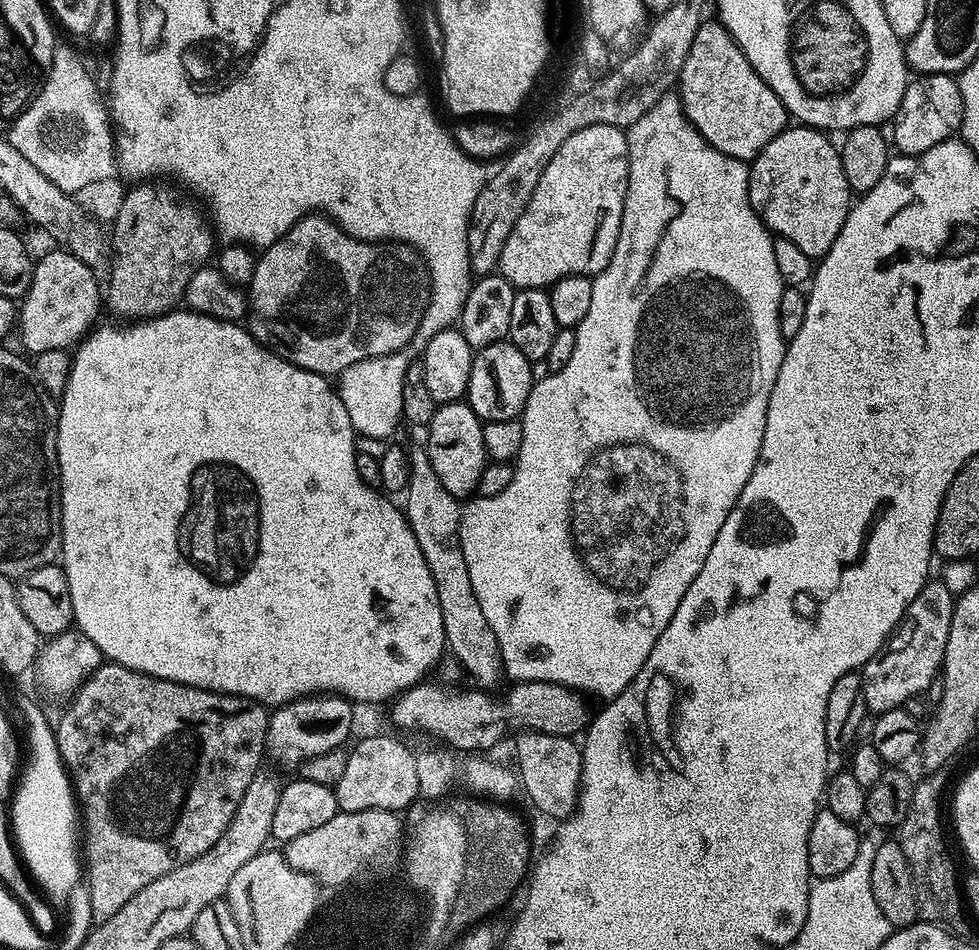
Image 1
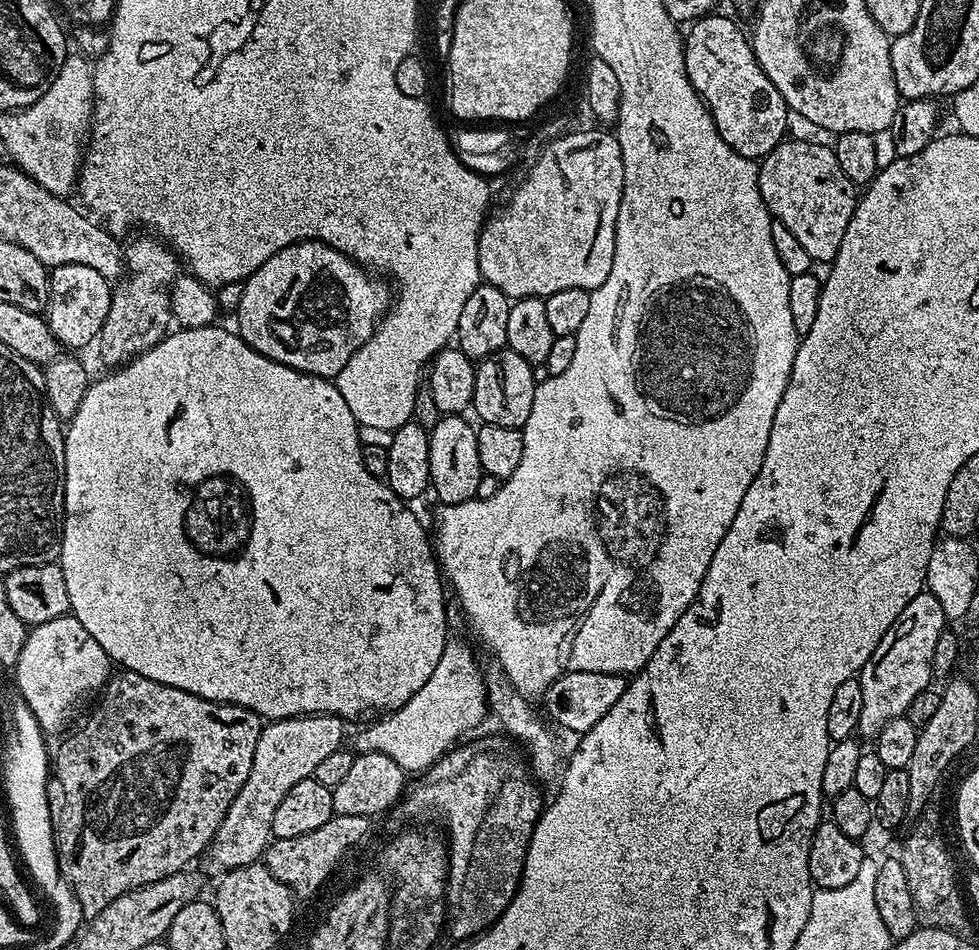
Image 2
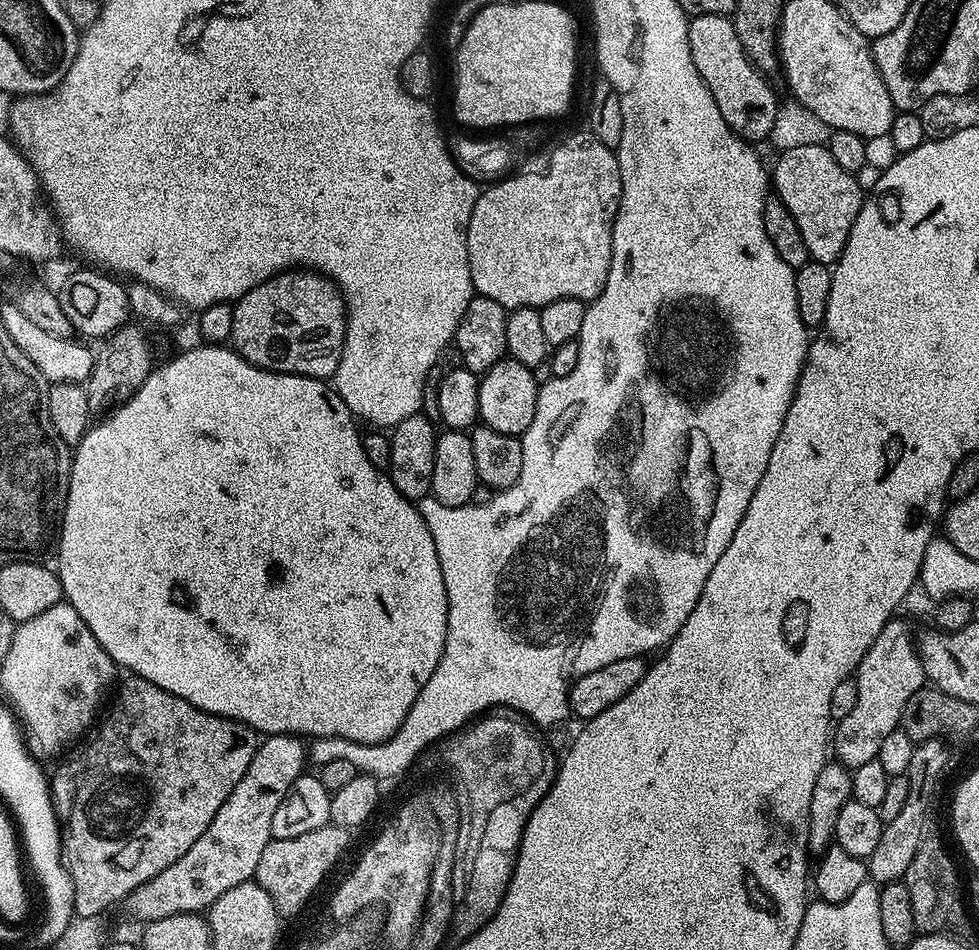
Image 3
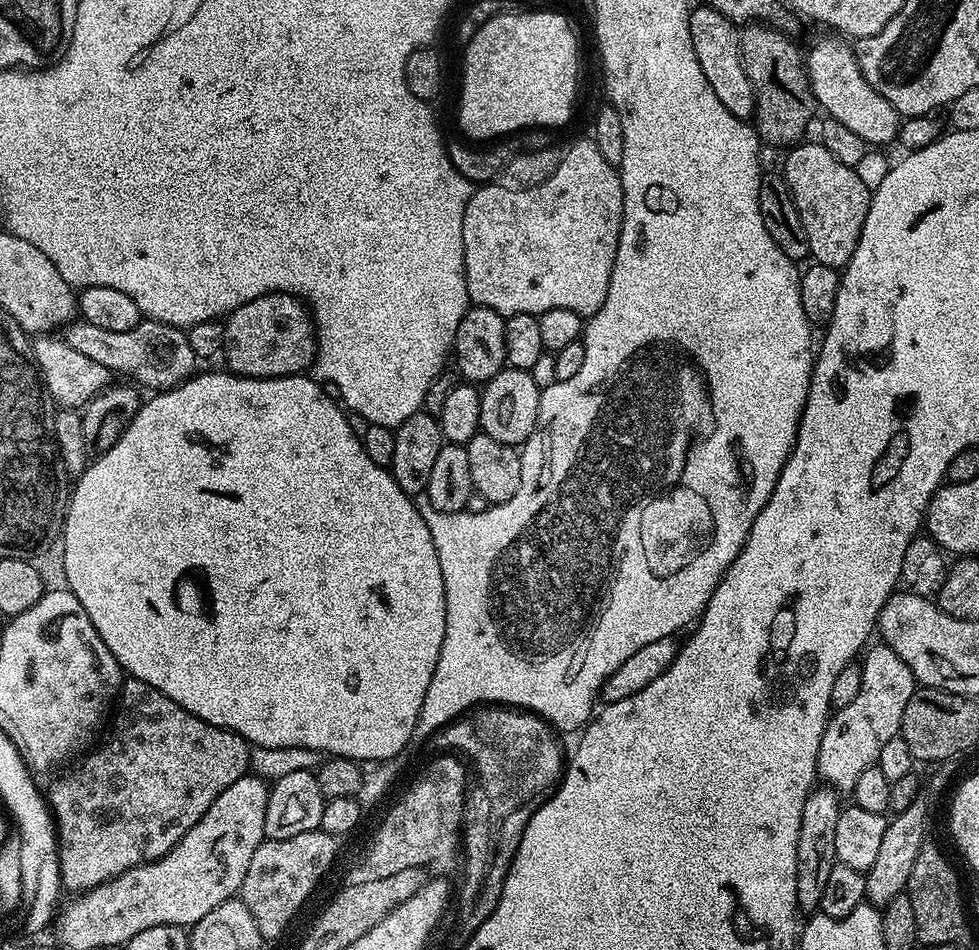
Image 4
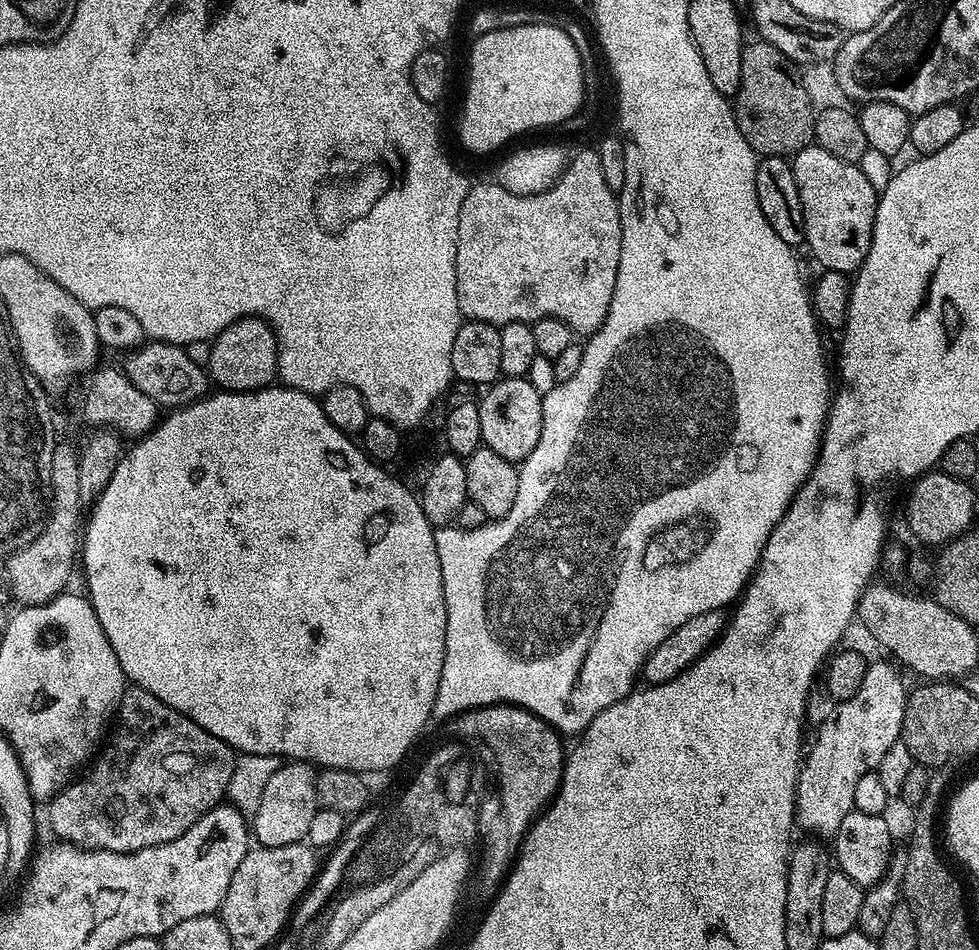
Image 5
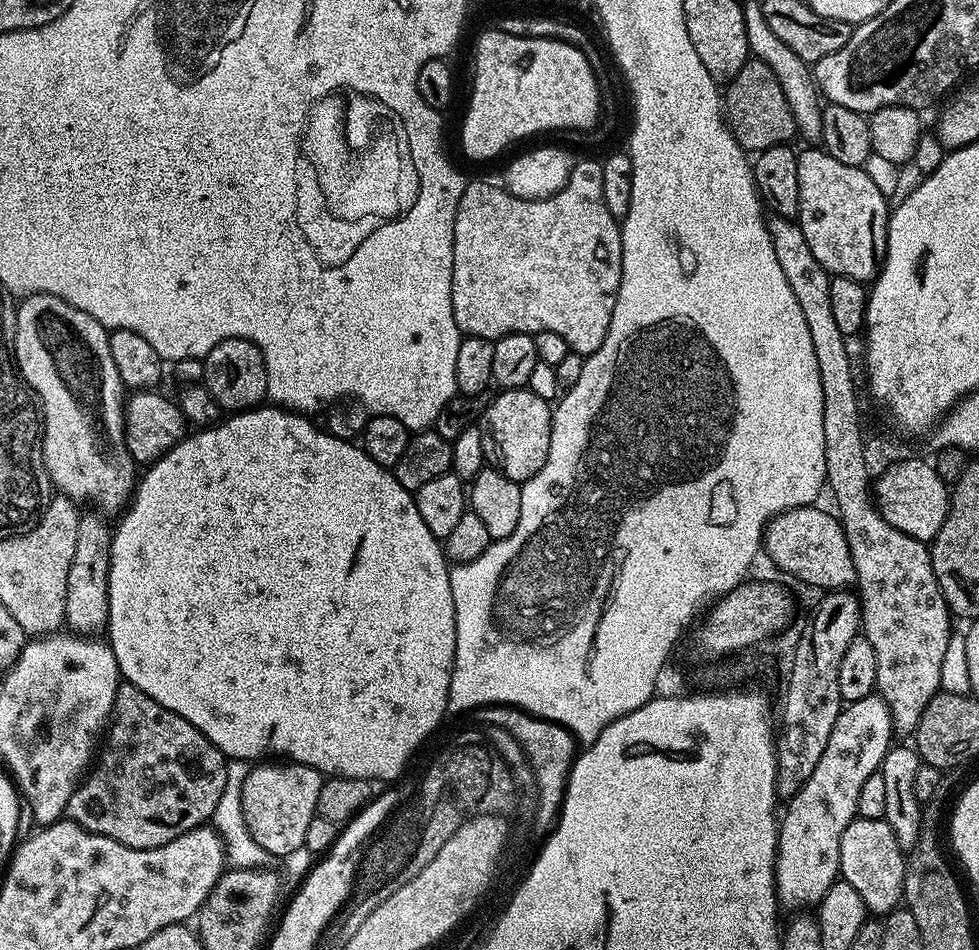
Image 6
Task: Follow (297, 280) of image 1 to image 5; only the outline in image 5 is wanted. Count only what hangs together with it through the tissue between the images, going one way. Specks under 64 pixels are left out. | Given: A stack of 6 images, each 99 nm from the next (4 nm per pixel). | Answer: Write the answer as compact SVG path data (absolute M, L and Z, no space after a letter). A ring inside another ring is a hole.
M247 316L222 330L211 341L210 362L206 369L209 377L216 380L225 392L254 392L269 387L278 376L278 354L280 346L276 334L267 320L258 316Z

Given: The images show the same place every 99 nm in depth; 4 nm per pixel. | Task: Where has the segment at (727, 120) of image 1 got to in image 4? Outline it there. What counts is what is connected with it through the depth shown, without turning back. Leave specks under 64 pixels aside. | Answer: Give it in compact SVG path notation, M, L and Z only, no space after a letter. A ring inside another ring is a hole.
M703 6L693 7L688 13L690 26L690 42L694 42L694 54L698 54L698 66L702 66L702 74L706 74L706 82L710 82L710 90L718 94L718 102L734 114L734 118L751 121L756 114L756 95L750 78L746 78L746 70L742 66L740 53L740 34L737 25L731 24L718 10Z

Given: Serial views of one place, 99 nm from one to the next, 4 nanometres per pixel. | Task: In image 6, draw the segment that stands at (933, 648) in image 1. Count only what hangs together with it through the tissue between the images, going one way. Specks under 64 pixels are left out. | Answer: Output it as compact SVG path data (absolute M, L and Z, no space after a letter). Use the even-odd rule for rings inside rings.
M873 694L861 700L845 703L843 707L841 707L838 718L834 722L834 730L830 730L830 742L826 742L826 750L822 750L822 759L819 760L818 766L814 766L814 774L810 774L810 778L806 778L806 782L802 787L787 801L788 813L786 813L785 816L783 813L782 819L778 824L778 842L776 843L776 899L781 909L811 909L813 906L819 905L820 900L826 894L826 890L830 890L830 886L836 883L840 876L840 847L842 846L842 834L846 830L846 826L850 826L850 822L857 819L858 813L856 807L858 806L858 794L862 791L862 782L866 782L866 778L870 778L870 774L880 771L880 764L886 758L888 749L893 747L894 740L892 740L892 736L894 737L892 715L886 706L886 702L880 695Z

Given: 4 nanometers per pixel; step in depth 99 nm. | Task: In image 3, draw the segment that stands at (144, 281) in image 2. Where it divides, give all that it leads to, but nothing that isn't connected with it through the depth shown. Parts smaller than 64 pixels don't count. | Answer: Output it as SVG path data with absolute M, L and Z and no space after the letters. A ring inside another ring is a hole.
M129 322L123 328L112 333L103 341L104 344L94 356L92 373L88 375L86 389L89 398L89 410L92 414L107 414L117 406L129 400L146 382L146 378L152 373L154 361L152 361L152 344L144 337L141 325Z

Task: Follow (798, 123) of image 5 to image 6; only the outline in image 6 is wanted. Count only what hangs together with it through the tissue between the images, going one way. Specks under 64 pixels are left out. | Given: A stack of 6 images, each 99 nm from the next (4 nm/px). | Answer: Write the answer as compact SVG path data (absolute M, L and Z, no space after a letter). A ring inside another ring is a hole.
M750 58L738 70L738 74L727 81L722 92L722 108L732 137L749 154L766 151L768 147L787 145L797 135L794 114L786 102L786 94L774 76L774 70L761 60Z

